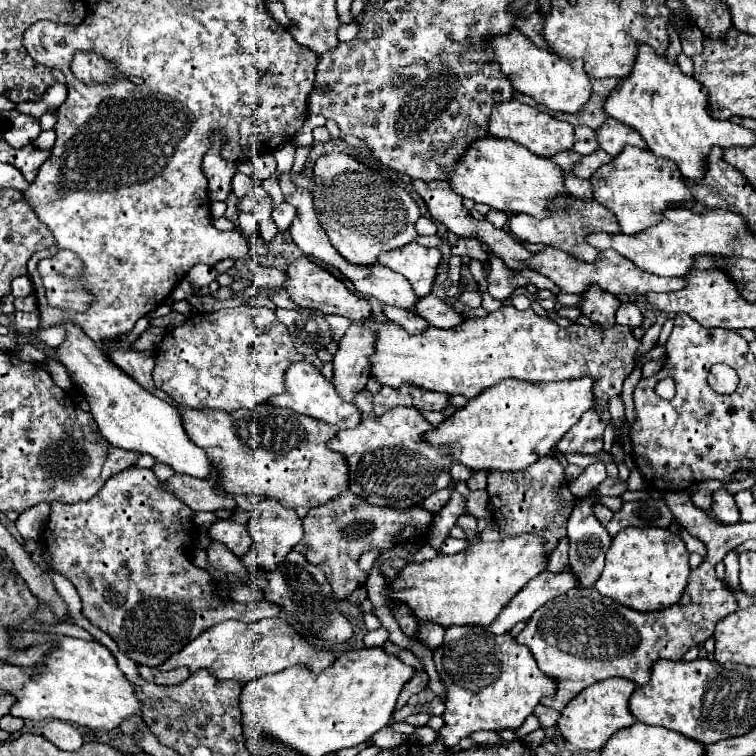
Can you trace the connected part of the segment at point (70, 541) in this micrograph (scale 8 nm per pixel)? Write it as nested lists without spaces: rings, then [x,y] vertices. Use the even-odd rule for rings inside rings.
[[[130,466],[114,476],[86,502],[50,502],[50,520],[42,532],[40,544],[46,546],[52,568],[68,578],[82,600],[82,614],[106,632],[118,648],[136,664],[142,666],[160,666],[172,654],[182,650],[188,642],[200,636],[204,630],[226,620],[240,622],[260,622],[266,618],[276,618],[280,608],[268,600],[260,602],[224,602],[216,594],[216,584],[206,570],[196,568],[188,554],[186,546],[192,542],[192,518],[190,510],[182,500],[176,500],[170,492],[160,488],[160,480],[152,470]]]

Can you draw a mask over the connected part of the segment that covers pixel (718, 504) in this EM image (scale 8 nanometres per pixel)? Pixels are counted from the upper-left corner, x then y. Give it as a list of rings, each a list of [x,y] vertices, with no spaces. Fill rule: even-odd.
[[[726,490],[714,492],[712,512],[714,512],[714,516],[716,516],[722,524],[738,524],[738,522],[740,522],[740,512],[738,512],[738,508],[736,508],[734,496],[728,494]]]

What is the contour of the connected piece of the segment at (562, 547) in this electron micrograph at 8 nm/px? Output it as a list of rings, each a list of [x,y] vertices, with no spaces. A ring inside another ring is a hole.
[[[568,538],[560,540],[556,552],[552,552],[552,556],[550,556],[546,570],[548,572],[564,572],[566,566],[568,566]]]

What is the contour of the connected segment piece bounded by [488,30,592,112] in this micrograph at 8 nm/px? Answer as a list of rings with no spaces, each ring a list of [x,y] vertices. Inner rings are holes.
[[[510,30],[502,36],[492,36],[492,40],[488,40],[488,48],[494,52],[492,62],[500,64],[500,70],[510,80],[512,88],[532,96],[536,102],[548,106],[550,110],[578,112],[588,102],[592,82],[590,76],[584,72],[582,60],[568,60],[556,56],[554,52],[536,48],[522,32],[516,30]]]

